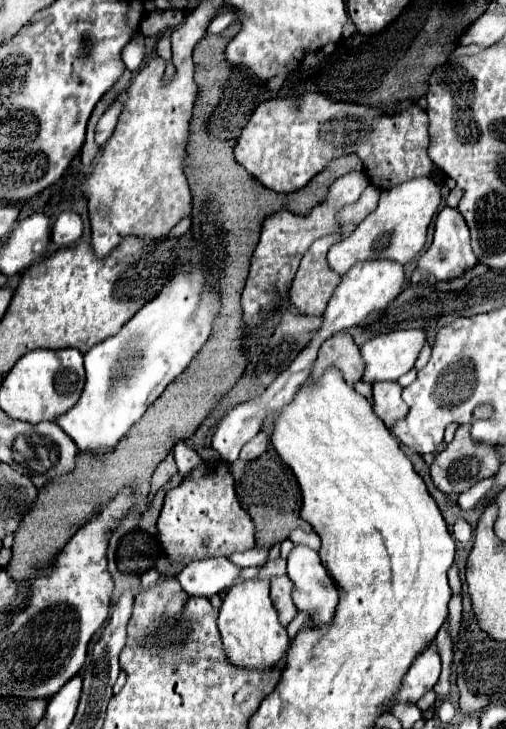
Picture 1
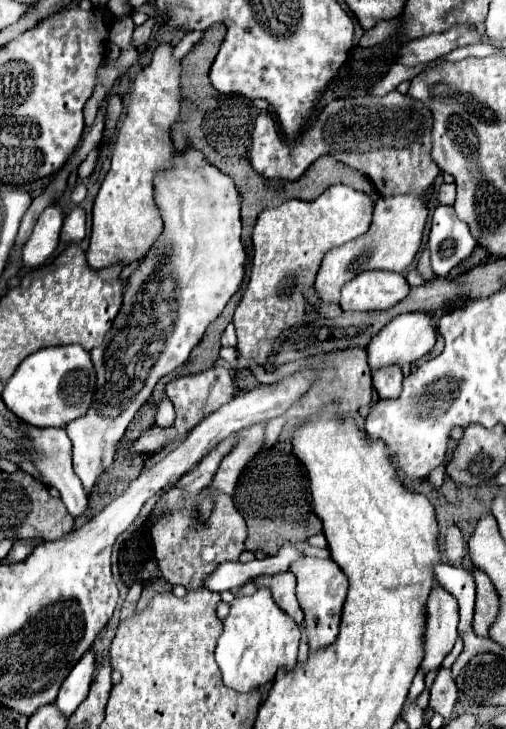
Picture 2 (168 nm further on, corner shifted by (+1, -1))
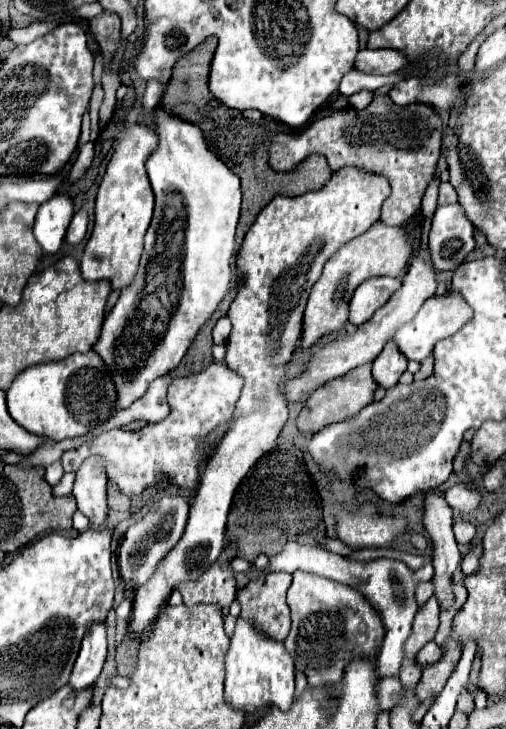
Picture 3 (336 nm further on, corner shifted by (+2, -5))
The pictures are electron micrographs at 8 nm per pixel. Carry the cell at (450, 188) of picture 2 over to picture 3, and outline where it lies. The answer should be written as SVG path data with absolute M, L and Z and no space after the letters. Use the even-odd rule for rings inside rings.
M449 182L439 184L439 206L443 204L455 204L457 202L457 192Z

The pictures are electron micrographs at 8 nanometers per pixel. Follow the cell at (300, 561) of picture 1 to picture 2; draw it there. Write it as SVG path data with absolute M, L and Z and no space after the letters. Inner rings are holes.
M310 556L292 562L290 572L298 580L296 596L298 596L300 608L304 610L304 628L306 628L310 652L316 652L334 644L340 630L340 616L342 616L342 606L346 600L346 590L348 590L348 580L344 572L338 568L334 560L320 560L320 558L310 558Z

